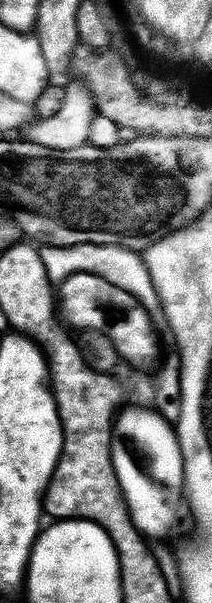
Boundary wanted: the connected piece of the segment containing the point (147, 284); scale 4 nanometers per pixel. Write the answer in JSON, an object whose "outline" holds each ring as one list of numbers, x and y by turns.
{"outline":[[46,246,42,250,42,259,46,265,46,271,51,283,61,284,74,274,95,274,108,284,116,284,116,288,123,295,135,298,143,306,146,318,152,323,155,331,167,329,166,309,162,306,160,292,150,275,150,269,146,266,145,257,141,253,127,250,120,246,74,246,60,247]]}

